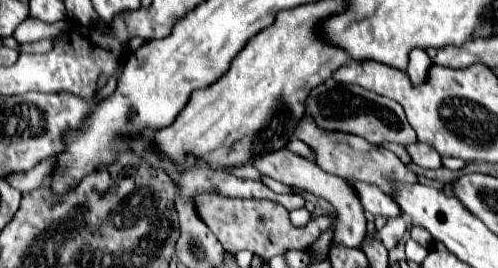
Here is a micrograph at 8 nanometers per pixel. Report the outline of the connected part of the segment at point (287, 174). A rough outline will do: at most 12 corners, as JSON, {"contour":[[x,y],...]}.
{"contour":[[288,149],[252,165],[266,177],[330,201],[334,243],[360,247],[364,209],[346,179]]}

